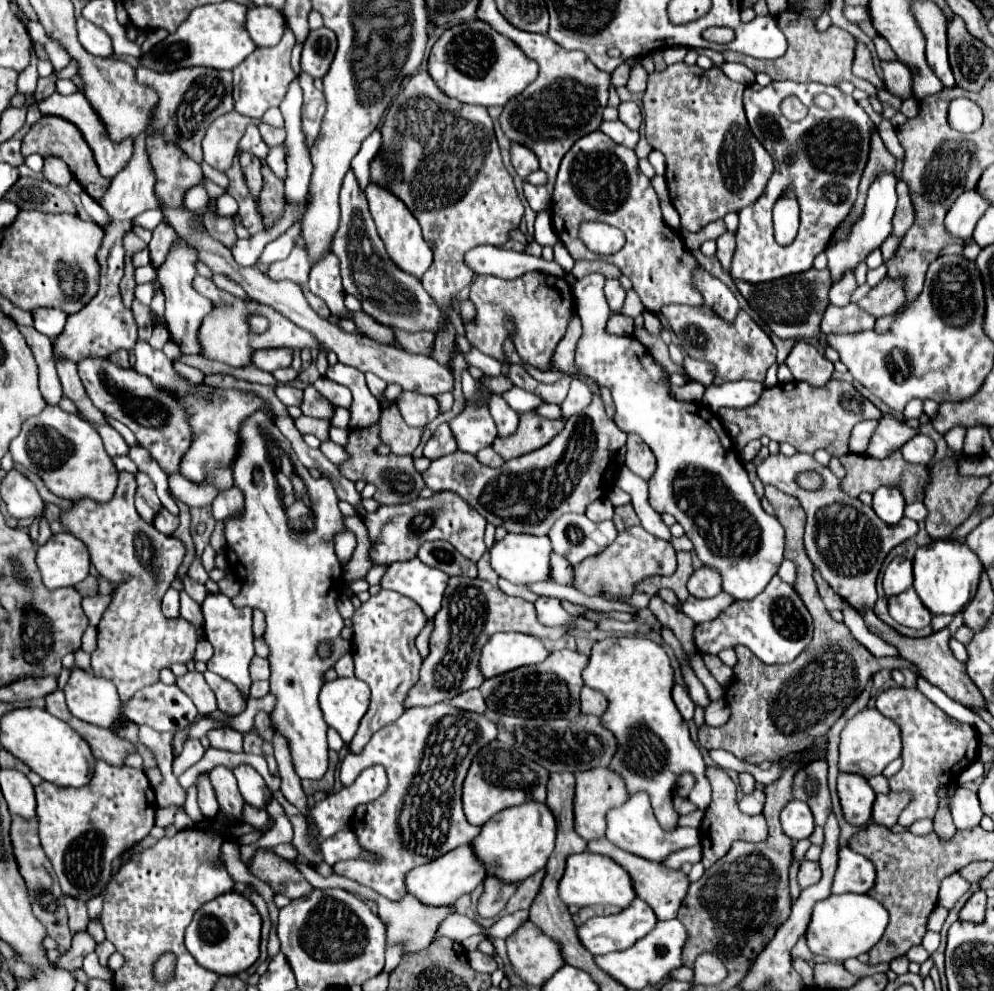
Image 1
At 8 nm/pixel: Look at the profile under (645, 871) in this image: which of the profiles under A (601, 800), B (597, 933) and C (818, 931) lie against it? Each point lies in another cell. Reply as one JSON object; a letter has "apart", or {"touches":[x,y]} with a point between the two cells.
{"A":{"touches":[595,838]},"B":{"touches":[649,906]},"C":"apart"}

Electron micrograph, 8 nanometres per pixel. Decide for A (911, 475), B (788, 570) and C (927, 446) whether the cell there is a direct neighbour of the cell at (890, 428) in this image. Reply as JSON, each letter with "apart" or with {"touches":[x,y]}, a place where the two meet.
{"A":{"touches":[881,458]},"B":"apart","C":{"touches":[909,439]}}

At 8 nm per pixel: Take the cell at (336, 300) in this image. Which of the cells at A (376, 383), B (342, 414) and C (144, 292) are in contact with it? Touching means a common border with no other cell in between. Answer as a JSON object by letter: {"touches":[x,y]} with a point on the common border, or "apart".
{"A":"apart","B":"apart","C":"apart"}

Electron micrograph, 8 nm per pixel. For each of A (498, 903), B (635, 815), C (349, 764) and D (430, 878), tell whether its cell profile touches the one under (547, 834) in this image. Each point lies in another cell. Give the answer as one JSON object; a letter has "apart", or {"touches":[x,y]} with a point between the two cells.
{"A":{"touches":[500,879]},"B":"apart","C":{"touches":[476,834]},"D":{"touches":[478,859]}}

